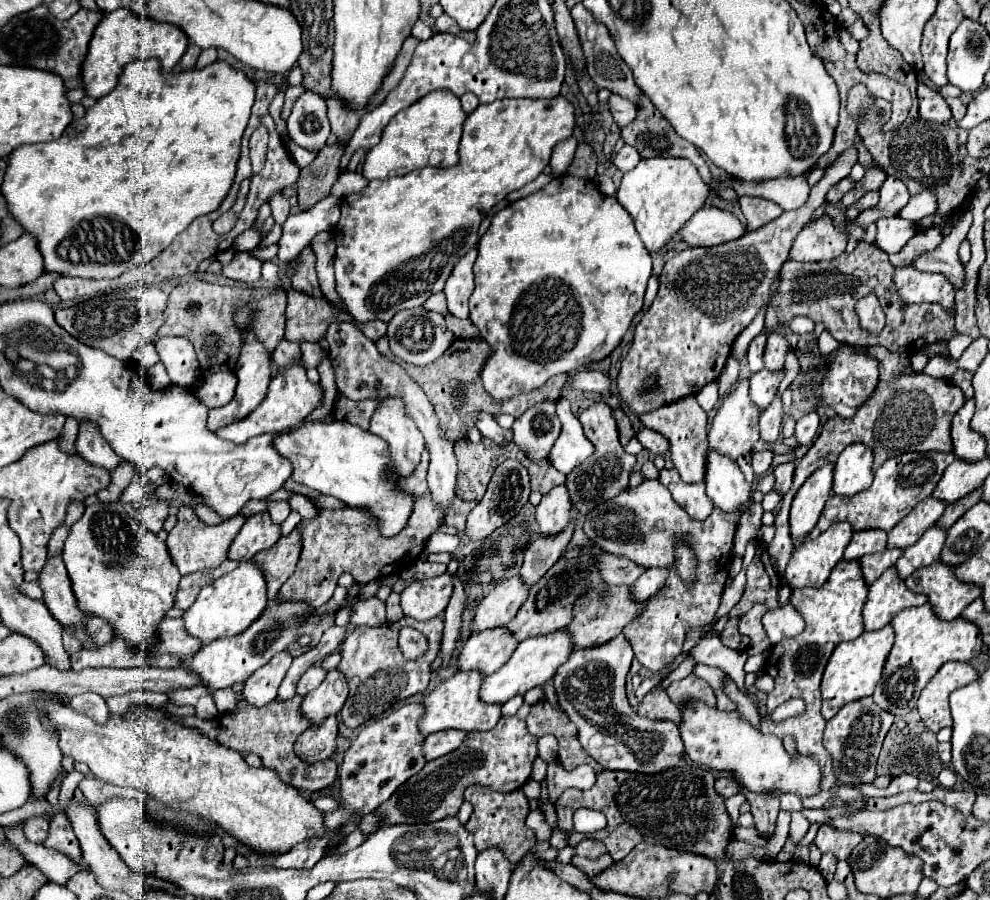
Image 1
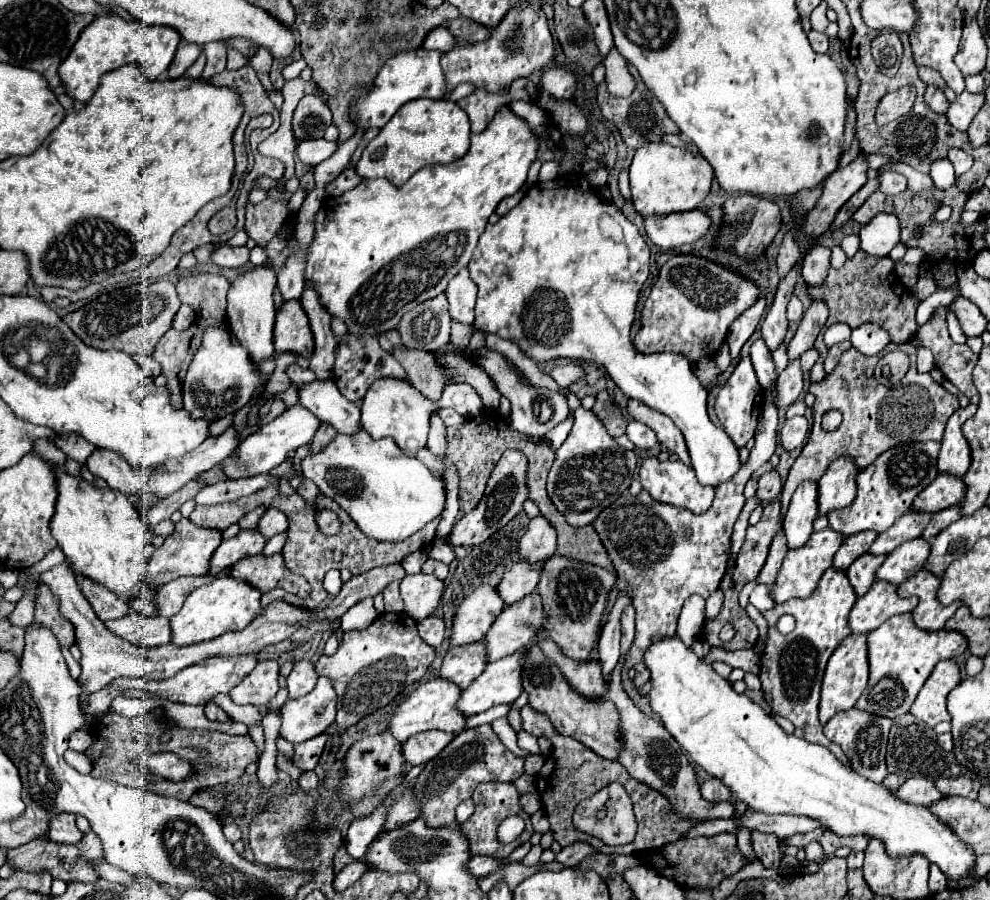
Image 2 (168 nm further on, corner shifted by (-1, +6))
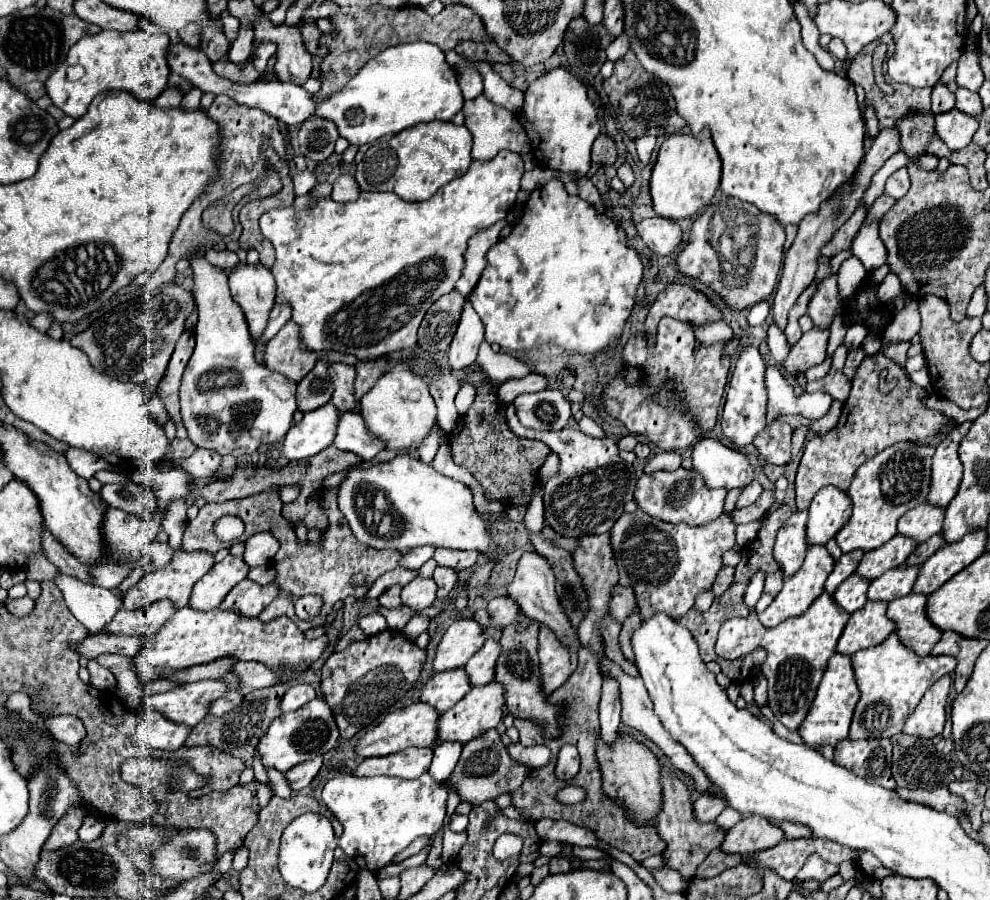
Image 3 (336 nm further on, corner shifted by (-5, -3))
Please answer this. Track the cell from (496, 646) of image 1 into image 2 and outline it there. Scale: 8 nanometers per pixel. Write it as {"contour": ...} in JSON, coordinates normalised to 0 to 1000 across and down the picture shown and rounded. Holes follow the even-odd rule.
{"contour":[[[484,712],[478,717],[454,721],[443,743],[443,752],[470,766],[486,750],[490,741],[490,717],[488,712]]]}

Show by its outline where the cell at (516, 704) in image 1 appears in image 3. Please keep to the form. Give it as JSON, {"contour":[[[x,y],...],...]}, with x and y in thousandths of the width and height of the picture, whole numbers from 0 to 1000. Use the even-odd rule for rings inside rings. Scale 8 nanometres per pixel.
{"contour":[[[447,824],[447,827],[441,827],[437,833],[439,833],[439,840],[437,840],[437,849],[433,853],[433,860],[441,867],[441,869],[449,869],[454,864],[454,860],[458,858],[462,844],[464,844],[464,833],[468,831],[466,824]]]}

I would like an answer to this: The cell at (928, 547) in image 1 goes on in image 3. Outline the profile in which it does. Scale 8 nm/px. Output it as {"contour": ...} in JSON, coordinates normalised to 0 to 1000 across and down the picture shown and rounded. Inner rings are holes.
{"contour":[[[914,629],[914,631],[900,631],[892,640],[884,642],[878,651],[878,667],[894,667],[900,669],[908,662],[914,662],[922,656],[930,629]]]}

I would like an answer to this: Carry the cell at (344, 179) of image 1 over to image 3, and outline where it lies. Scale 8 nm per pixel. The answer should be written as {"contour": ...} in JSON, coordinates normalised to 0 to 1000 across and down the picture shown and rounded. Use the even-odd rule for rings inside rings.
{"contour":[[[346,193],[346,196],[342,196],[336,202],[336,216],[334,216],[334,220],[338,224],[355,224],[355,222],[361,222],[363,216],[365,216],[365,209],[359,202],[359,198],[353,196],[353,193]]]}

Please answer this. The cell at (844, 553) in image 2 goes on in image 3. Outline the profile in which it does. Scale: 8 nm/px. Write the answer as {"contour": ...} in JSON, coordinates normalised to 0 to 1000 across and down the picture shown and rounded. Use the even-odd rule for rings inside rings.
{"contour":[[[862,611],[862,613],[852,616],[852,618],[845,622],[841,636],[837,638],[837,642],[835,642],[835,647],[833,647],[833,656],[835,656],[837,660],[841,660],[841,658],[845,656],[845,651],[847,651],[858,638],[862,638],[862,636],[866,633],[872,616],[874,616],[872,611]]]}

